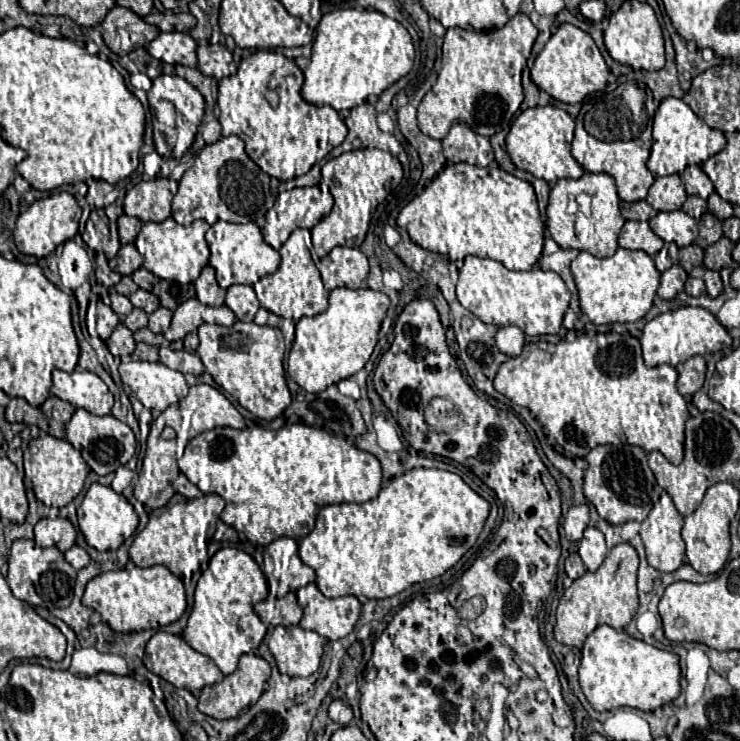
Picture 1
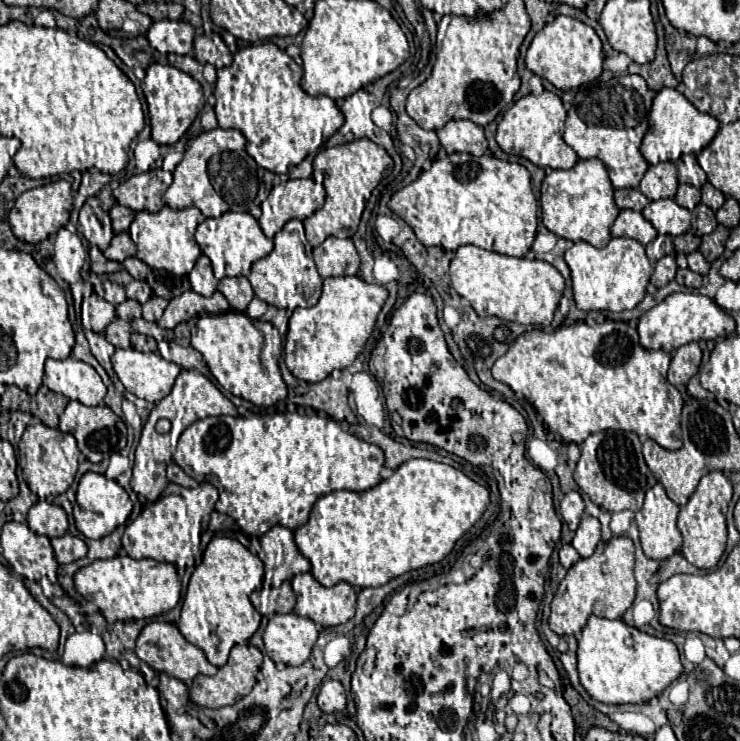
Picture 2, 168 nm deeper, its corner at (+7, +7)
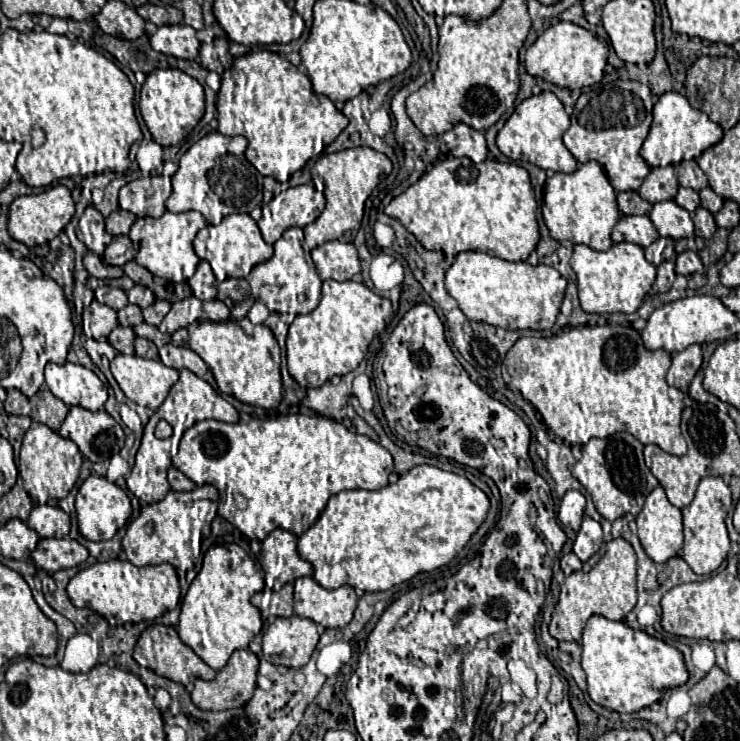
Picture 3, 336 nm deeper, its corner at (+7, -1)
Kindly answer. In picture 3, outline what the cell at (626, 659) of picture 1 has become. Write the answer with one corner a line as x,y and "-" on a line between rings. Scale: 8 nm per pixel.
592,615
582,633
582,667
588,677
588,693
592,701
618,713
634,713
662,699
664,691
680,687
688,681
688,669
682,653
636,631
622,621
610,621
602,615

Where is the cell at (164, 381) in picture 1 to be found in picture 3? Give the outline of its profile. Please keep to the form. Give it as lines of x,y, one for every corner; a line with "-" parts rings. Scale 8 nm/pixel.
118,353
112,361
110,361
110,369
114,379
118,381
120,389
124,391
124,395
128,399
132,399
138,405
144,405
148,409
158,409
162,405
162,401
166,399
170,387
178,381
178,371
166,367
162,361
152,361
152,359
144,359
138,355
122,355

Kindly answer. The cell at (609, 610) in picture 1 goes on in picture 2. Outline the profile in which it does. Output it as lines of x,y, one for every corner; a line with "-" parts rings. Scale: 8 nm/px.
612,537
608,543
604,543
604,549
600,551
600,547
594,551
592,557
588,559
580,559
574,567
568,569
566,577
562,579
558,591
554,593
552,599
552,613
550,613
550,629
564,637
564,635
578,635
580,629
586,625
588,617
592,615
592,607
594,607
594,615
598,617
606,617
606,619
620,619
624,615
624,611
632,605
634,597
636,597
636,579
634,579
634,543
628,537

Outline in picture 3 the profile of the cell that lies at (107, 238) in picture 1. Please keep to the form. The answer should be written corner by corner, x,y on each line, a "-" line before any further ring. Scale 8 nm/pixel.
91,206
87,207
80,217
76,235
97,255
102,255
106,246
112,241
112,236
106,231
103,215

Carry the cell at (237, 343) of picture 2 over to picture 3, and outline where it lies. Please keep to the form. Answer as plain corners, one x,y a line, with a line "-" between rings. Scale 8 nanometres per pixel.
231,318
219,322
202,321
196,325
193,323
188,327
188,333
190,333
188,345
210,367
210,371
214,373
214,379
218,383
218,389
224,395
232,395
238,401
252,403
256,407
274,409
282,401
280,369
276,369
276,363
274,363
274,361
278,361
278,355
272,357
268,353
268,349
260,349
256,345
256,341
250,337
252,333
248,333
248,329
253,329
253,327
254,325
250,321
236,321

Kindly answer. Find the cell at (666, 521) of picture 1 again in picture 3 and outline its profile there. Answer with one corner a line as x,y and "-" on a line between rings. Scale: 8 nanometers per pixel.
656,487
646,497
636,523
640,543
652,561
664,563
682,553
682,513
668,501
662,487

